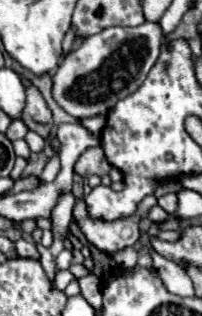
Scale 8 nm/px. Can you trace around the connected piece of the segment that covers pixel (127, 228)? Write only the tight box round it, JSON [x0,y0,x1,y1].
[72,196,156,252]

